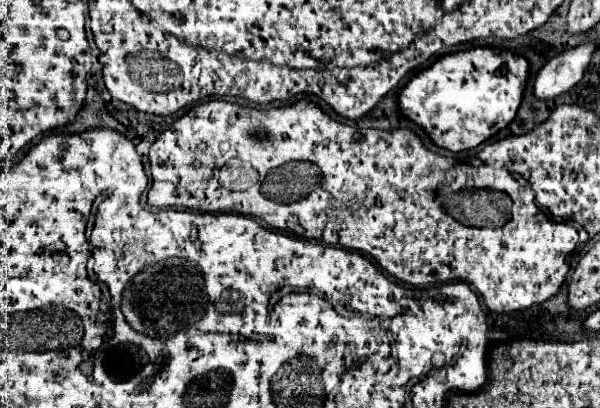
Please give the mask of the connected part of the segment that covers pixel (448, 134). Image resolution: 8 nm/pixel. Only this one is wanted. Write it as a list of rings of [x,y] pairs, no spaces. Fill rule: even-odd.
[[[475,47],[443,55],[435,65],[415,73],[397,93],[399,113],[419,125],[429,139],[453,153],[473,149],[505,129],[523,97],[529,63],[511,51]]]

